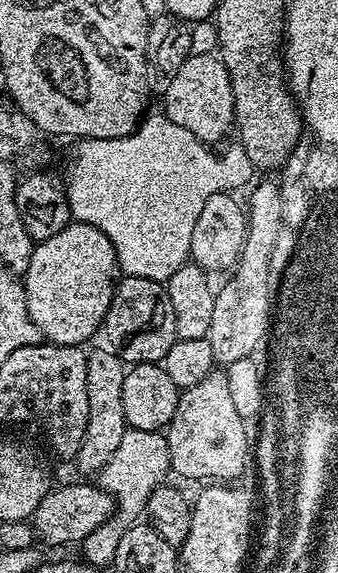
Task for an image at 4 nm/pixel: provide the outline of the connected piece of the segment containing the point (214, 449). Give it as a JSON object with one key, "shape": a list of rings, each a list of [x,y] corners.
{"shape":[[[211,372],[204,380],[200,380],[200,384],[195,386],[187,386],[185,389],[179,393],[178,403],[176,404],[176,412],[172,416],[172,420],[167,424],[164,435],[167,442],[168,452],[170,453],[170,469],[174,474],[178,473],[182,478],[210,478],[206,480],[213,480],[218,484],[230,484],[246,470],[246,456],[248,460],[248,455],[252,450],[251,439],[246,439],[246,426],[248,426],[247,419],[242,418],[241,414],[238,413],[236,405],[234,405],[232,400],[232,388],[230,387],[230,378],[224,372]]]}

